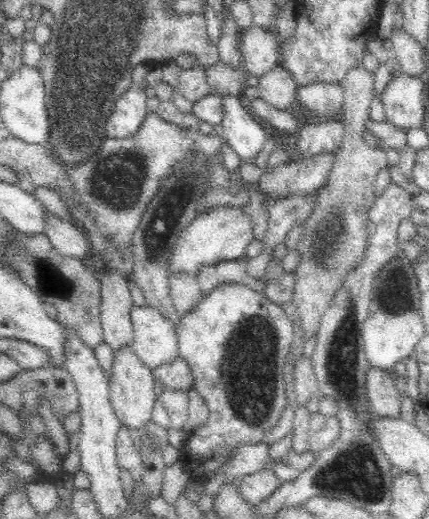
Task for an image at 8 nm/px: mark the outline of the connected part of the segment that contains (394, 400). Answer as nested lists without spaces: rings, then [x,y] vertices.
[[[369,366],[365,387],[371,413],[379,418],[400,417],[401,397],[387,370]]]

